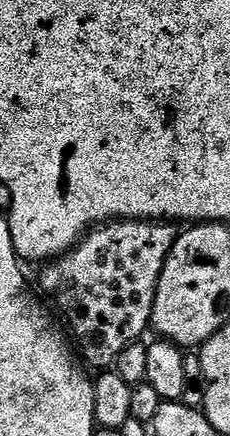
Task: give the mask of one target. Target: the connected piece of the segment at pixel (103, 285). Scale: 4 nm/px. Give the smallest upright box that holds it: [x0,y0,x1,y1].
[42,221,175,371]

